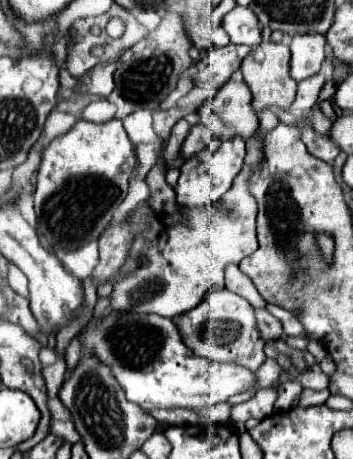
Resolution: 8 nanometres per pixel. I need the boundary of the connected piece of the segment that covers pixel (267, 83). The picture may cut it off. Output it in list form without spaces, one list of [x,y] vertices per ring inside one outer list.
[[[262,43],[252,49],[242,63],[242,75],[252,91],[252,107],[256,111],[266,107],[290,109],[296,99],[296,81],[290,77],[290,49],[282,43]]]

